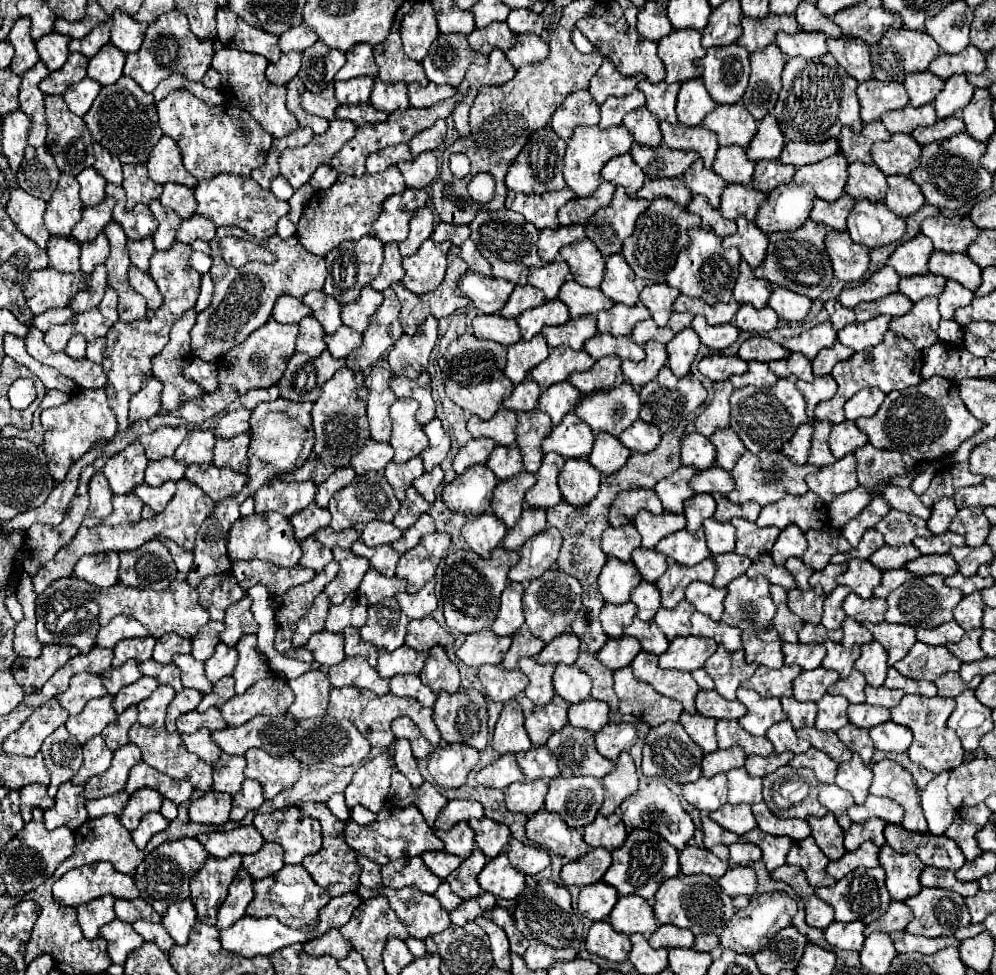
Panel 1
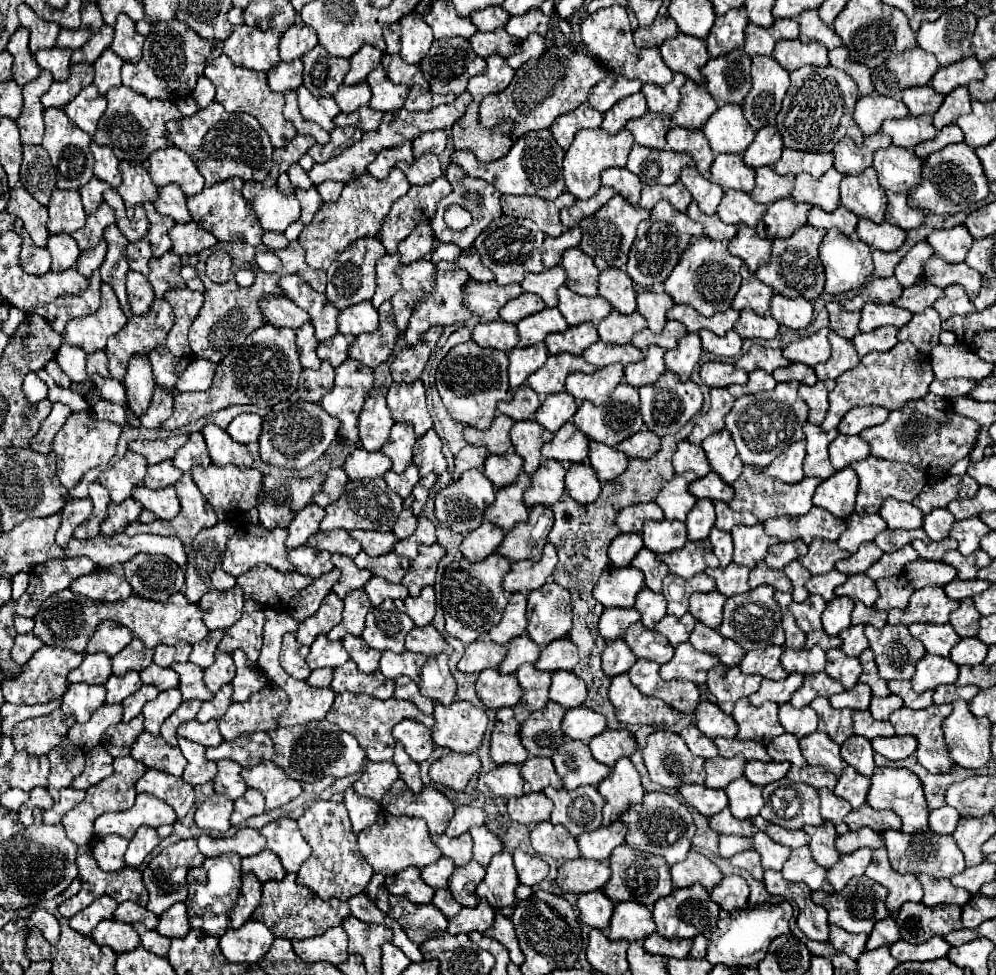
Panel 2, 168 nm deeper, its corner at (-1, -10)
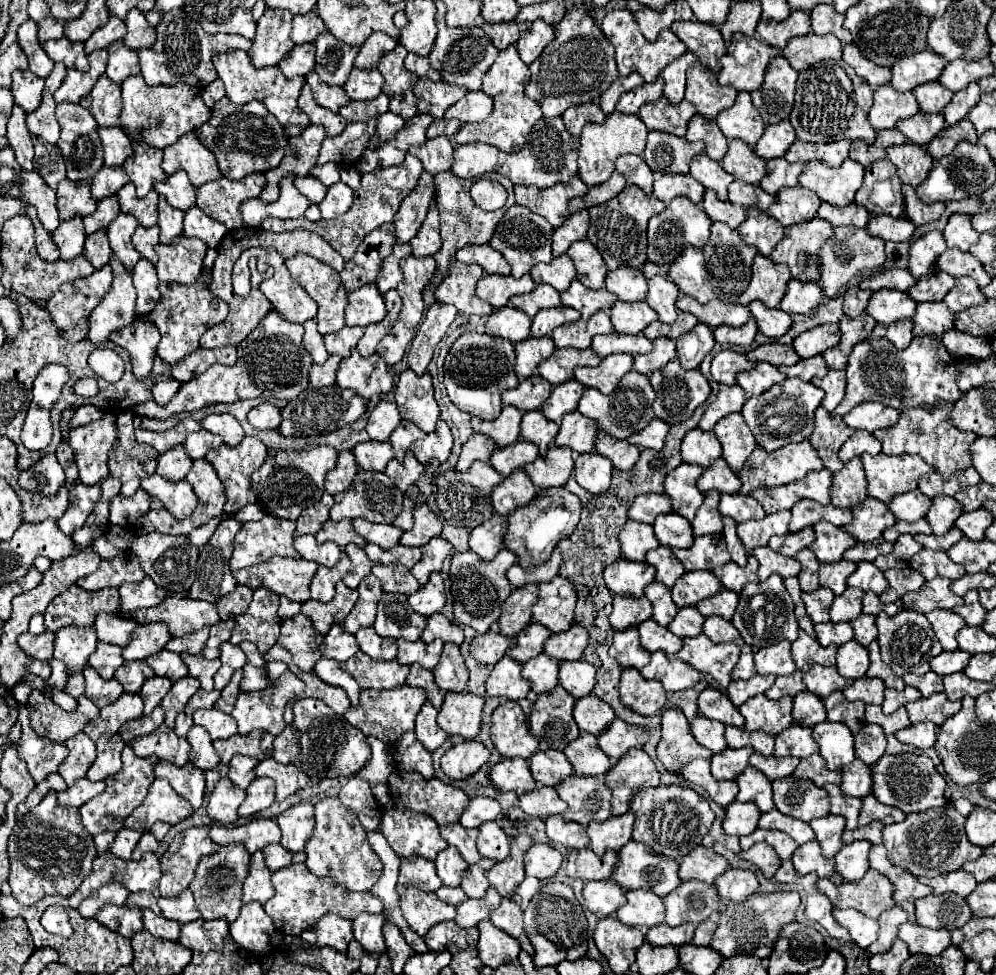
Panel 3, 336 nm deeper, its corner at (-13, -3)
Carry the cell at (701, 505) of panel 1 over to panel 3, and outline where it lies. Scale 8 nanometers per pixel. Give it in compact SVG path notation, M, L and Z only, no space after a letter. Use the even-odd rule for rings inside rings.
M708 491L704 495L704 503L696 511L696 517L692 521L694 537L722 533L722 515L718 511L718 501L720 501L720 493L718 491Z

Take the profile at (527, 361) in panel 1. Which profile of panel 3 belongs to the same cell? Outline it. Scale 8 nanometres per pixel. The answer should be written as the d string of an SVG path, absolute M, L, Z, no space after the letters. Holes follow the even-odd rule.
M530 337L530 339L524 339L520 341L516 347L516 375L526 379L526 377L532 377L536 367L548 359L552 353L554 353L554 341L552 337Z

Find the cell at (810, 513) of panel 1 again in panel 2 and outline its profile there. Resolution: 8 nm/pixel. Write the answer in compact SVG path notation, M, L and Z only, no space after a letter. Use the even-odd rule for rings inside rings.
M812 506L808 514L802 516L780 516L764 522L764 530L768 536L776 536L780 542L804 540L810 544L814 538L838 540L846 530L844 522L834 518L828 510L820 506Z

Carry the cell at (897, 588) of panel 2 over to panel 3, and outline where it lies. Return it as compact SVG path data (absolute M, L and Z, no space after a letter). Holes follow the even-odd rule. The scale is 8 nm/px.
M902 567L902 569L890 569L884 573L890 587L880 595L882 603L898 603L902 595L910 591L918 591L924 585L924 577L914 571L912 567Z

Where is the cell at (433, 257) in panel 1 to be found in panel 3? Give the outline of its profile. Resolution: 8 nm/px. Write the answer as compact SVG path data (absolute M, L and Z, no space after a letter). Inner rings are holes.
M410 255L410 257L402 259L400 269L402 269L402 273L404 273L404 279L402 279L402 283L396 287L396 291L398 291L398 295L402 297L402 311L400 311L394 327L392 327L392 333L388 333L388 335L378 343L378 351L376 351L376 355L380 355L388 365L396 365L396 363L402 361L402 357L404 357L404 353L406 353L406 347L410 345L410 341L412 341L414 335L416 335L416 329L418 329L418 325L420 325L420 321L422 321L422 315L424 315L422 289L424 289L424 287L430 283L430 279L434 279L434 275L436 275L436 261L434 261L432 257L422 257L422 259L418 259L418 257L412 257L412 255Z

